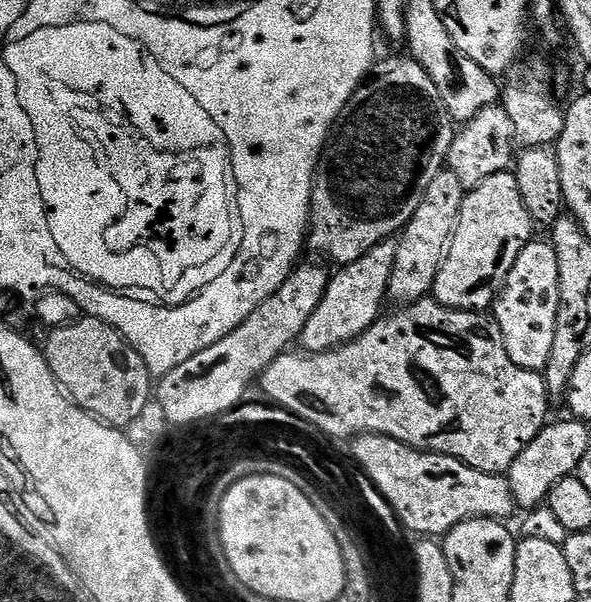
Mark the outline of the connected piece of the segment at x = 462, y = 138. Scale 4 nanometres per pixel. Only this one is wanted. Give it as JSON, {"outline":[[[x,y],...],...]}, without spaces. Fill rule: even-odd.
{"outline":[[[502,105],[487,107],[457,130],[450,145],[446,167],[454,173],[454,177],[458,177],[458,181],[462,181],[464,188],[471,189],[482,185],[482,181],[489,177],[494,177],[494,173],[509,170],[513,166],[517,151],[518,144],[514,125],[510,122],[510,113],[506,113]]]}

